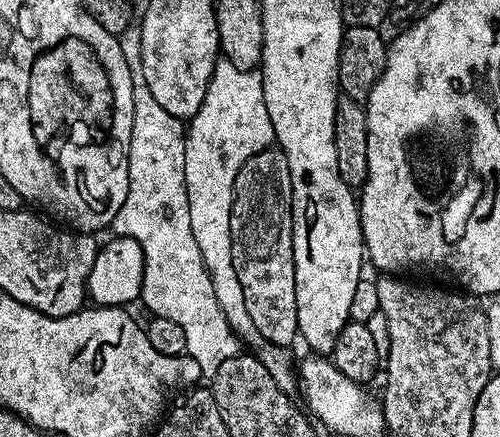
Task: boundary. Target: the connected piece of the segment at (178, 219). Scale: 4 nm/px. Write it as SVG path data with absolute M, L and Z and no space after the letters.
M129 28L122 34L121 39L127 44L131 54L129 70L133 84L133 126L129 144L127 199L123 207L119 207L119 215L115 215L111 229L116 236L130 236L142 245L145 270L140 304L145 304L152 316L171 319L183 327L186 335L185 353L193 357L195 363L199 363L202 378L211 379L225 360L242 352L243 345L227 323L219 307L219 299L215 299L215 287L211 287L211 275L205 272L203 255L199 255L199 243L195 243L195 235L189 233L191 207L187 203L187 187L183 184L183 138L187 132L187 125L184 120L171 115L171 111L159 107L155 103L155 95L151 95L151 87L147 87L147 78L143 75L143 43L140 40L140 28Z

